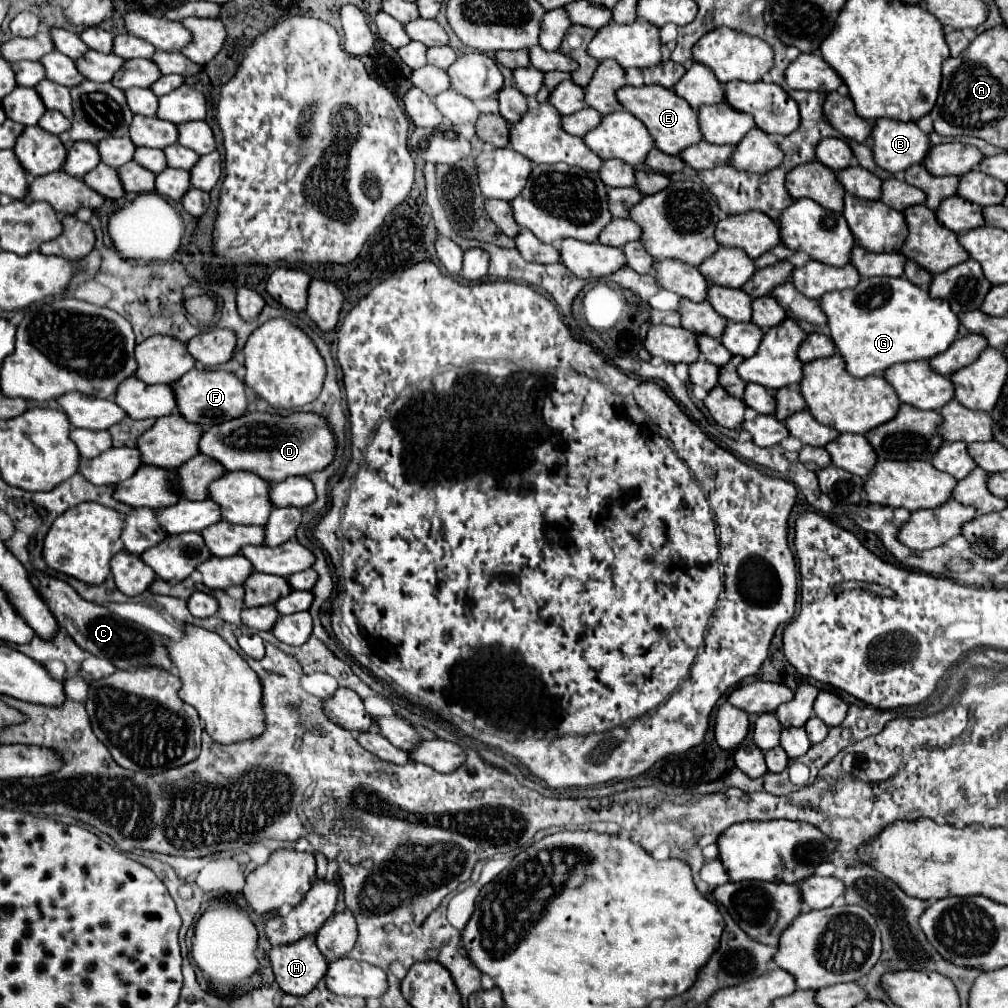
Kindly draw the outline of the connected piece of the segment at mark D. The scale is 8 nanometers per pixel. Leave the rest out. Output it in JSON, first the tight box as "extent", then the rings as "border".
{"extent":[199,413,335,483],"border":[[[245,413],[233,421],[225,421],[221,425],[213,425],[213,429],[205,431],[199,441],[199,451],[215,461],[219,461],[227,471],[251,471],[269,483],[285,481],[291,475],[307,475],[311,471],[319,471],[333,461],[335,455],[335,437],[325,425],[325,419],[317,413],[289,413],[289,415],[273,415],[273,413]]]}

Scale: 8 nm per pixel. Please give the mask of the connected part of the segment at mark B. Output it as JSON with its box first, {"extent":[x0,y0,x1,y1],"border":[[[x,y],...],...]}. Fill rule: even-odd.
{"extent":[871,119,929,173],"border":[[[881,119],[871,129],[871,151],[883,171],[897,173],[923,163],[929,153],[929,139],[915,123]]]}

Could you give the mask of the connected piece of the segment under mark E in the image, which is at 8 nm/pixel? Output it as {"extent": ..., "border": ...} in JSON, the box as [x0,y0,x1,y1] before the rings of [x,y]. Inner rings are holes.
{"extent":[617,85,701,155],"border":[[[623,85],[617,91],[617,101],[647,127],[655,145],[669,145],[669,147],[657,147],[663,153],[679,155],[685,147],[701,141],[701,133],[697,129],[697,113],[689,107],[689,103],[685,99],[677,97],[673,93],[673,89],[669,91],[661,85],[641,85],[641,87]]]}

